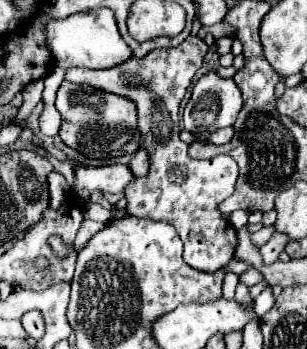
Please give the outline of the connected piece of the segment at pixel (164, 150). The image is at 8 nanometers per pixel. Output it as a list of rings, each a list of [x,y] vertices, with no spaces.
[[[199,37],[185,39],[175,49],[151,51],[143,59],[127,59],[127,63],[109,69],[83,69],[71,67],[65,79],[71,83],[85,83],[95,89],[121,95],[137,105],[139,117],[139,145],[149,153],[151,171],[141,179],[141,193],[129,183],[125,188],[126,211],[139,218],[163,221],[175,227],[179,233],[185,253],[183,259],[189,267],[199,271],[217,271],[225,267],[235,253],[235,229],[217,211],[217,205],[235,191],[237,163],[229,155],[219,155],[205,161],[195,161],[187,155],[187,143],[179,137],[179,103],[191,85],[193,75],[203,65],[207,45]]]

